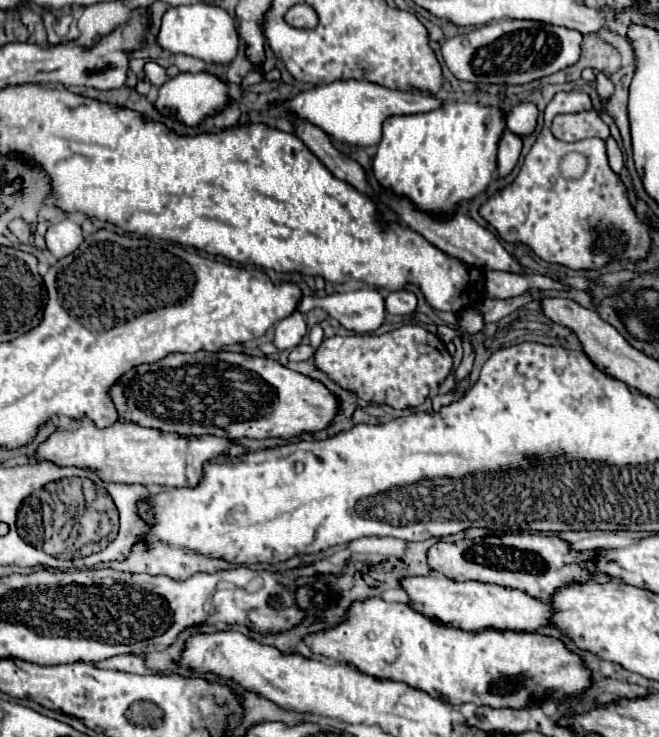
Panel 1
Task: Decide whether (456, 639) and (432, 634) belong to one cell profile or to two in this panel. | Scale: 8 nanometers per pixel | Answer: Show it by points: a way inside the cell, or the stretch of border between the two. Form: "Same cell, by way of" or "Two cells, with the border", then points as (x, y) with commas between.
Same cell, by way of (439, 640)

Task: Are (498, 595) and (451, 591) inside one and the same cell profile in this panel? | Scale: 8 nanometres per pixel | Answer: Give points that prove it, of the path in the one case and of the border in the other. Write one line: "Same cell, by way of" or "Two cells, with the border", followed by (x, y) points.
Same cell, by way of (498, 597)

